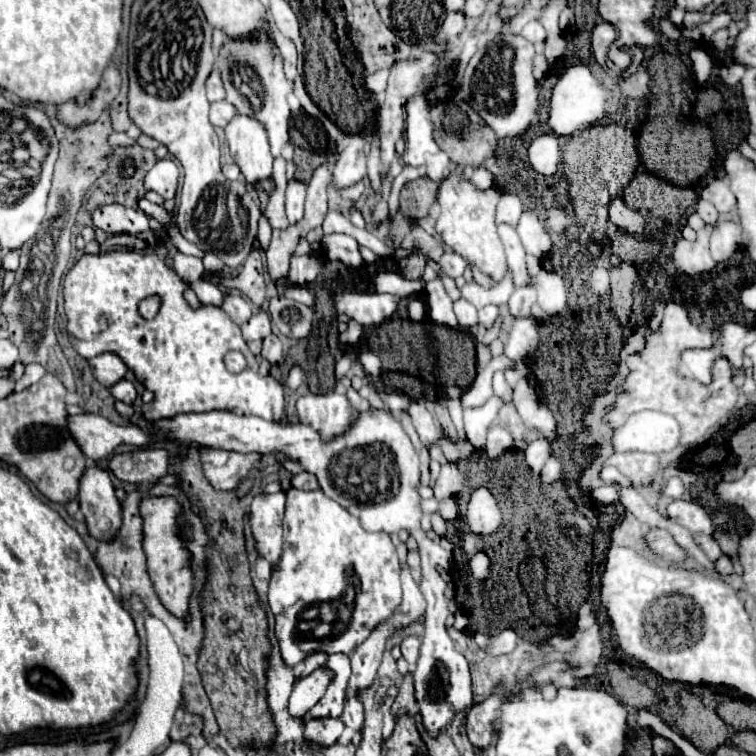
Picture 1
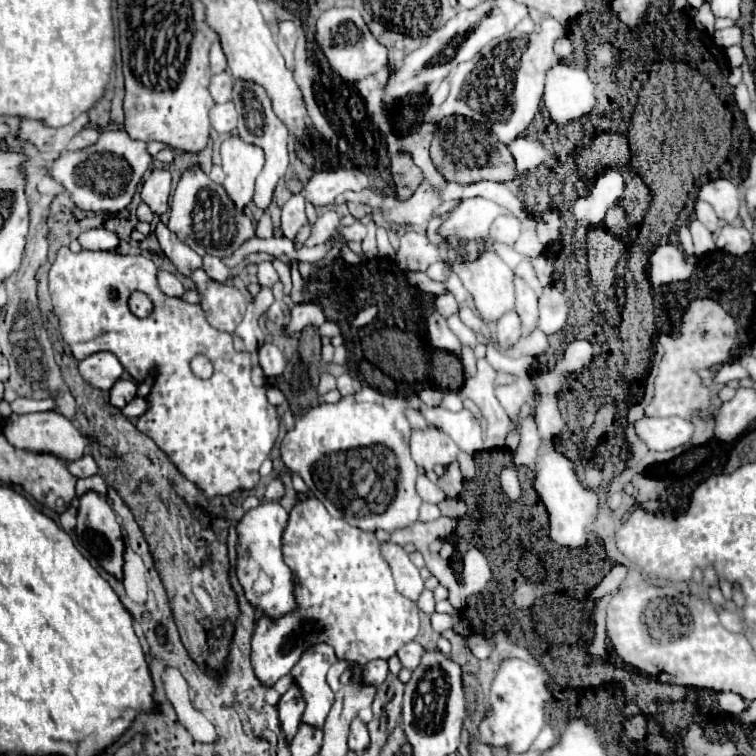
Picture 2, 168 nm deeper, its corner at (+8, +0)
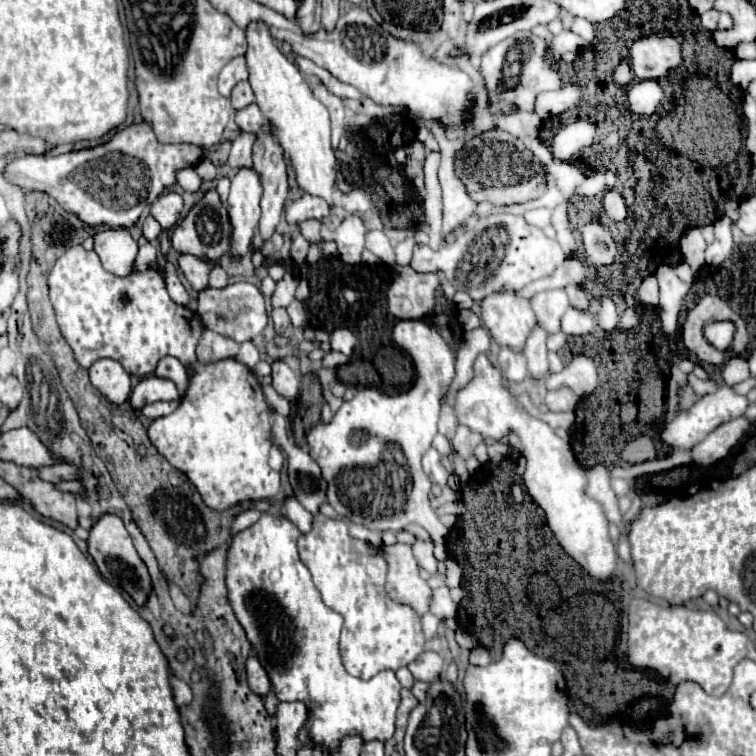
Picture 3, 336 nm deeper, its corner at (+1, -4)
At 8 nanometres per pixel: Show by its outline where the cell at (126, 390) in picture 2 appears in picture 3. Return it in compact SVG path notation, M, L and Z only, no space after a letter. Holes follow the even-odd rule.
M155 375L145 377L143 381L139 381L139 385L133 387L133 391L129 395L131 409L141 409L147 403L173 401L173 399L177 399L177 387L171 381L159 379Z

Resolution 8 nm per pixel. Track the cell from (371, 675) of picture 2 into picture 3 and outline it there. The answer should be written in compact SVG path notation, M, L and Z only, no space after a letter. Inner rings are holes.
M263 513L259 521L233 537L227 561L227 589L233 611L243 625L259 661L267 669L279 701L301 701L309 709L305 727L299 733L303 745L321 745L323 751L337 751L343 735L359 733L363 741L387 741L395 733L395 711L399 707L401 685L393 671L381 671L375 677L375 703L371 703L371 679L363 681L347 675L339 655L339 633L343 617L321 601L309 569L297 555L297 537L301 531L285 517Z

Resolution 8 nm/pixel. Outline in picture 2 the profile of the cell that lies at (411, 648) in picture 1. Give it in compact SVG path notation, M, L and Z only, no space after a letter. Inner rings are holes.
M416 641L404 645L404 647L398 651L398 657L400 657L402 665L404 665L406 669L410 669L410 671L414 671L414 669L420 665L422 655L424 655L424 647L422 647L420 643L416 643Z

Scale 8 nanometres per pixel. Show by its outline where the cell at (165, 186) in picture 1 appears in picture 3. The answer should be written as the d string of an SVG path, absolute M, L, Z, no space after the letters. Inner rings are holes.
M167 191L157 197L157 201L151 205L151 215L159 221L163 229L173 227L179 221L179 215L183 211L183 199L175 191Z

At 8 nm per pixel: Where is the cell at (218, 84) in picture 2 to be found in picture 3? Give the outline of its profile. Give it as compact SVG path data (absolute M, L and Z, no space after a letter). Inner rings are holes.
M241 81L241 83L237 83L235 87L233 87L233 91L231 91L231 105L233 105L233 109L243 109L243 107L247 107L247 105L251 105L253 103L253 99L255 99L255 95L253 95L253 91L251 91L251 87L249 87L249 83L247 81Z

